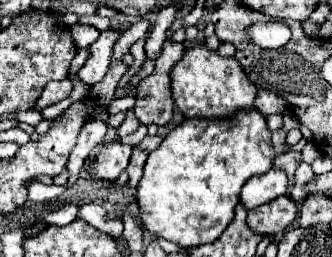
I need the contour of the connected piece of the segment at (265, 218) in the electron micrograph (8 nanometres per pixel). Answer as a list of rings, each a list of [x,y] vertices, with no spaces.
[[[278,196],[272,202],[248,210],[248,226],[264,236],[270,232],[282,232],[292,224],[296,212],[298,208],[292,198]]]

